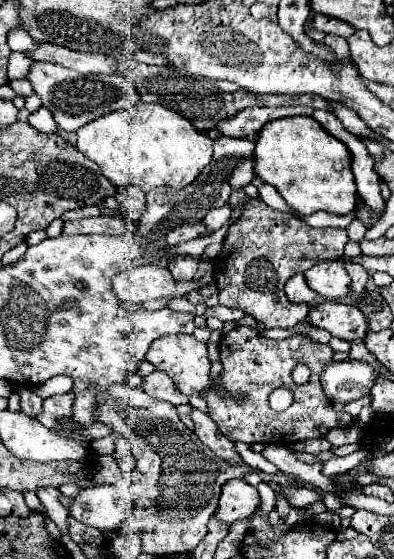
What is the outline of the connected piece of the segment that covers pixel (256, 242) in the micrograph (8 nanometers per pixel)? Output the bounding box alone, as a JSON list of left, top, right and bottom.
[214,190,349,328]

